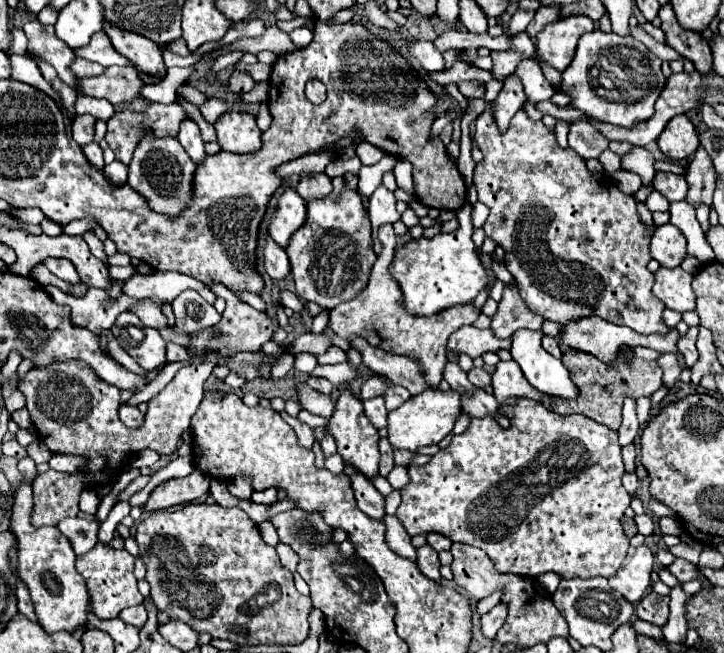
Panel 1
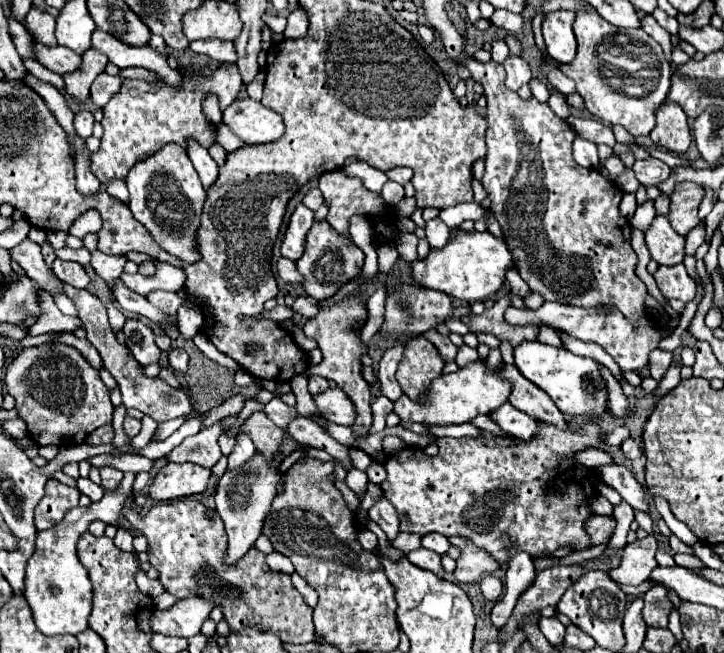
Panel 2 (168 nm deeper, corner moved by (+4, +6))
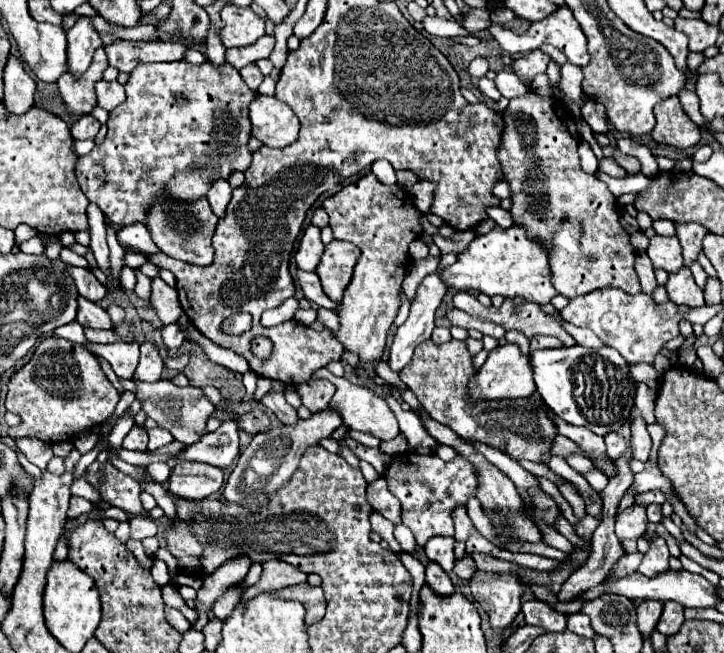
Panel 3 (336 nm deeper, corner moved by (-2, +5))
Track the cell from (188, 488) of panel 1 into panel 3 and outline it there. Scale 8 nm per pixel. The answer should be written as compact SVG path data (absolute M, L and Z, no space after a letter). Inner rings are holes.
M181 462L173 468L167 484L177 498L203 500L223 486L223 470L199 462Z

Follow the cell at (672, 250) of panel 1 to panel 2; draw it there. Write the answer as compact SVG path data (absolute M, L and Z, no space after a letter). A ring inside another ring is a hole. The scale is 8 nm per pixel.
M655 217L653 225L645 231L645 241L651 259L659 265L677 265L683 261L685 239L671 229L667 217Z

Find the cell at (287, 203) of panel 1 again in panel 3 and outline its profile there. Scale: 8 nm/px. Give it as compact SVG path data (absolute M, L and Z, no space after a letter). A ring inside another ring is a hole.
M309 224L301 242L299 242L299 248L295 252L295 262L301 270L313 272L317 268L317 262L319 262L321 254L323 254L321 230L315 224Z

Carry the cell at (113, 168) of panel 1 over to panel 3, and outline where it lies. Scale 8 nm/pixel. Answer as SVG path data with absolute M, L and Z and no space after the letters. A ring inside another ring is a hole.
M135 222L135 224L131 224L131 226L125 226L125 228L121 228L119 232L117 232L117 240L119 240L119 244L123 246L133 246L133 248L137 248L137 250L149 250L149 252L155 252L157 250L157 246L151 242L151 236L149 236L149 230L145 228L145 224L143 222Z

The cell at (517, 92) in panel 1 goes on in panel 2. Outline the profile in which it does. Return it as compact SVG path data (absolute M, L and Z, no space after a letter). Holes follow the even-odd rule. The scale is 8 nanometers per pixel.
M509 55L509 57L505 59L503 67L505 67L505 71L507 71L505 85L507 85L511 91L517 91L519 87L527 85L527 83L531 81L531 77L533 77L529 63L527 63L525 59L521 59L521 57Z

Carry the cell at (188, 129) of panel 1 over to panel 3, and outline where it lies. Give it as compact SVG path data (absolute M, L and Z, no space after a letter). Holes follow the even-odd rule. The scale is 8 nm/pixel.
M225 178L213 180L213 186L209 188L207 200L209 200L213 212L215 212L219 218L225 214L225 208L227 208L227 204L229 204L229 200L231 200L231 190L233 190L233 188L229 186L229 182L227 182Z

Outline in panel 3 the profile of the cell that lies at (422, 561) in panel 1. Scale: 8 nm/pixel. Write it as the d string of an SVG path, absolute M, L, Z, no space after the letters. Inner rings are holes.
M429 562L427 568L425 568L425 574L427 574L425 584L431 586L437 594L441 594L441 596L453 594L453 582L451 582L451 578L445 574L445 570L441 570L441 566L437 566L435 562Z

